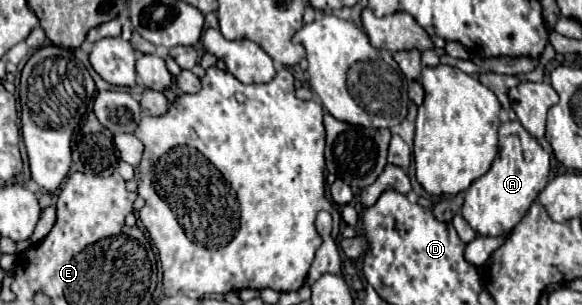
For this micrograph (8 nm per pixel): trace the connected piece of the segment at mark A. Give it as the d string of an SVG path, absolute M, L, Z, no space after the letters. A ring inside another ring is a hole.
M520 121L502 123L498 141L498 157L490 171L468 187L462 205L462 217L482 237L506 237L524 219L524 213L528 213L538 193L546 187L550 175L550 155Z

